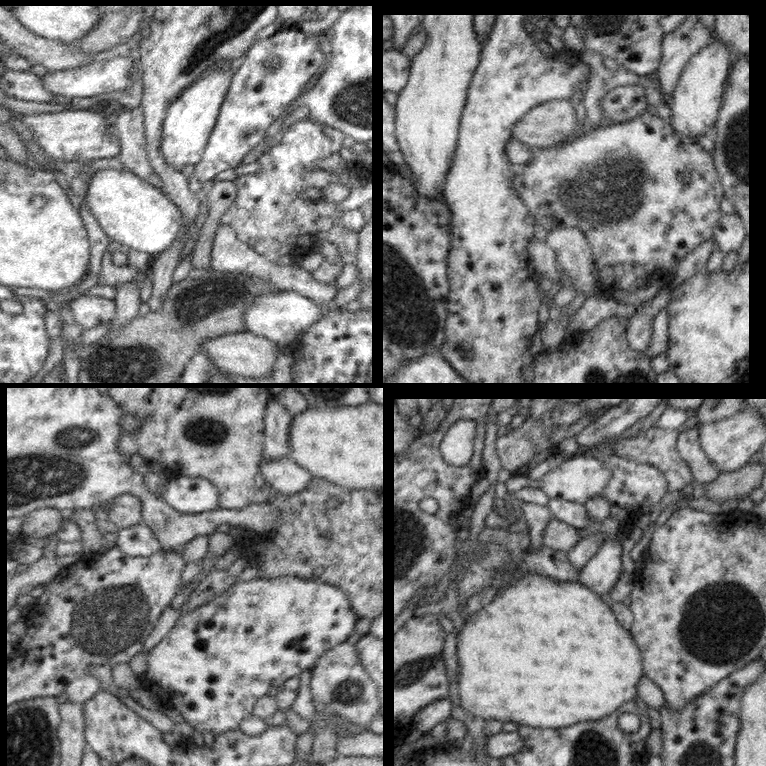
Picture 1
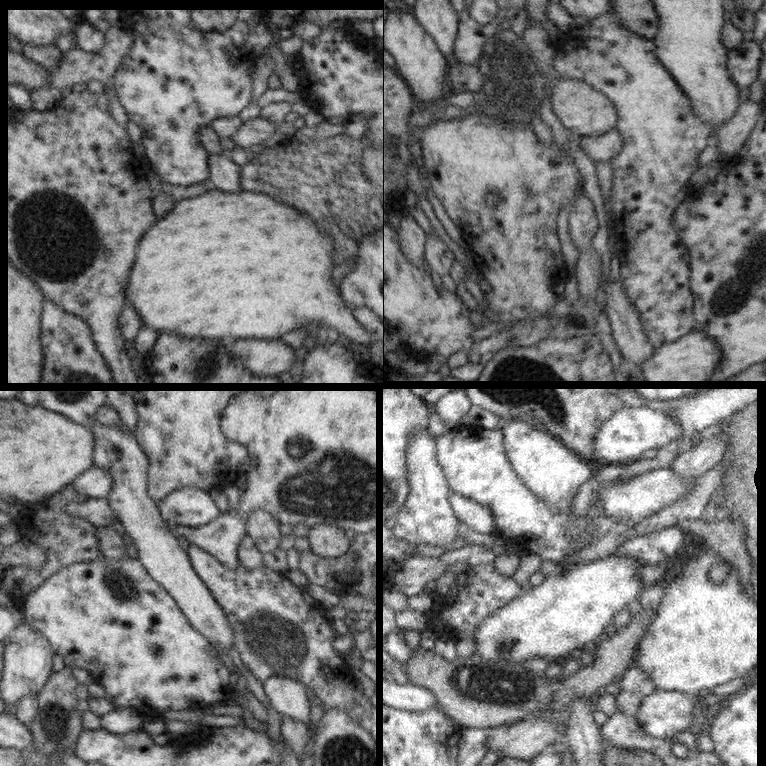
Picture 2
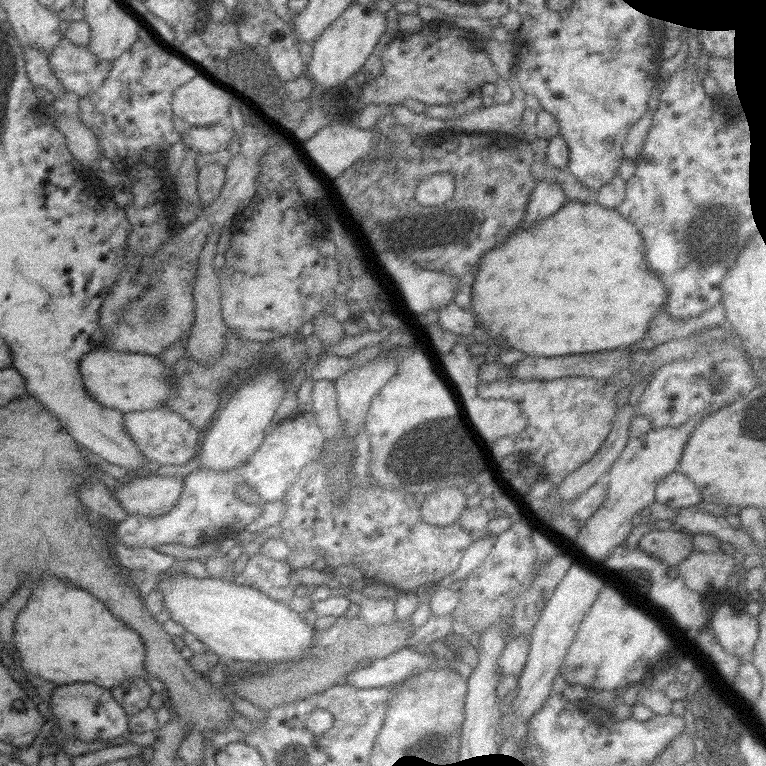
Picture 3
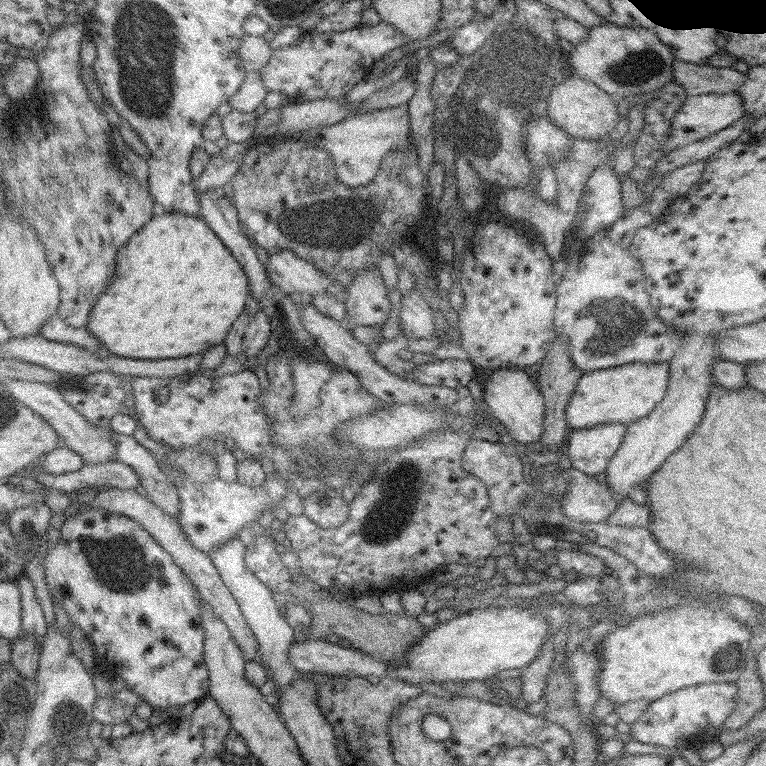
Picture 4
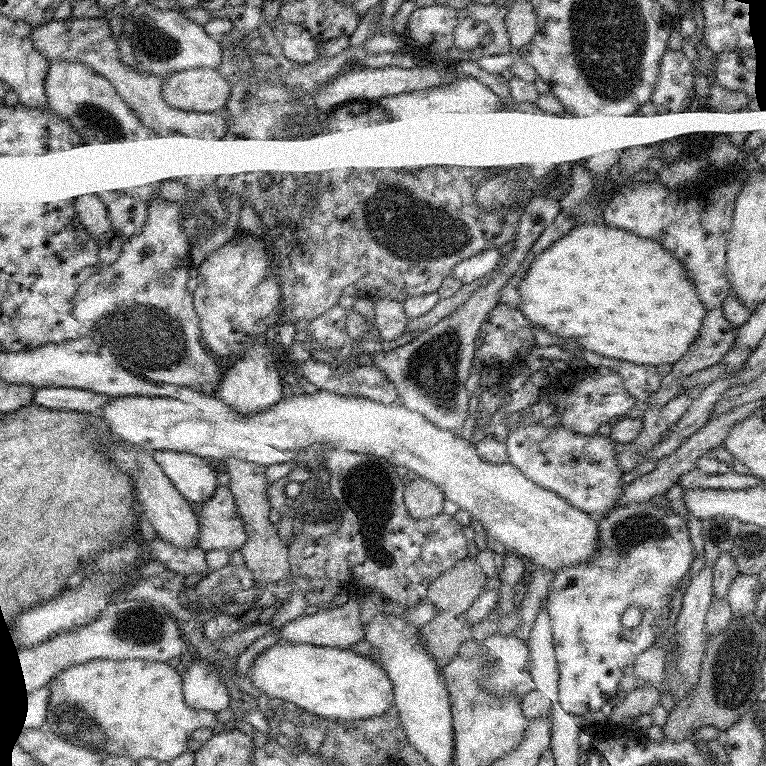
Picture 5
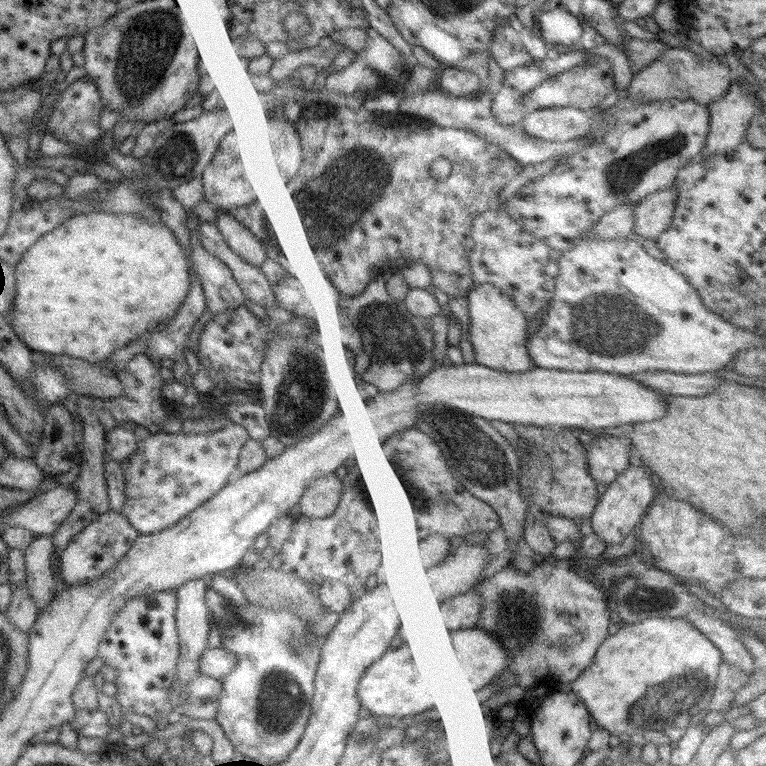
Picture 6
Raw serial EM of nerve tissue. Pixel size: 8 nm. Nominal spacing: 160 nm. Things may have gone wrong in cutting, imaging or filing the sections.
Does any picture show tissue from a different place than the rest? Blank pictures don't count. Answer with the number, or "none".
none

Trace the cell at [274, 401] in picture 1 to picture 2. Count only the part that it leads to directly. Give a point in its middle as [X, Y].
[117, 448]

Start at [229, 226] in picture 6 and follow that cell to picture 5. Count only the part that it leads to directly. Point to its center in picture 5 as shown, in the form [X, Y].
[472, 270]

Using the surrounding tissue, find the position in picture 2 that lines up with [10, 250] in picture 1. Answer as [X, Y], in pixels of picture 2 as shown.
[743, 634]

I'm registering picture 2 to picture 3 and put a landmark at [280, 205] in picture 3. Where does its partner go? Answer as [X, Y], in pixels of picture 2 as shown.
[512, 233]

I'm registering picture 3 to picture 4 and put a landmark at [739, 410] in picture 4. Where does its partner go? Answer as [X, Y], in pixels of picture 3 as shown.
[21, 413]

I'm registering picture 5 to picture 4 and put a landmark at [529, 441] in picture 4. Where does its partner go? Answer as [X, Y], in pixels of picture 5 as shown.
[257, 465]

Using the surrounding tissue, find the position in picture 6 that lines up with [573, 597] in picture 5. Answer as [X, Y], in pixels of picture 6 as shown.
[167, 610]

